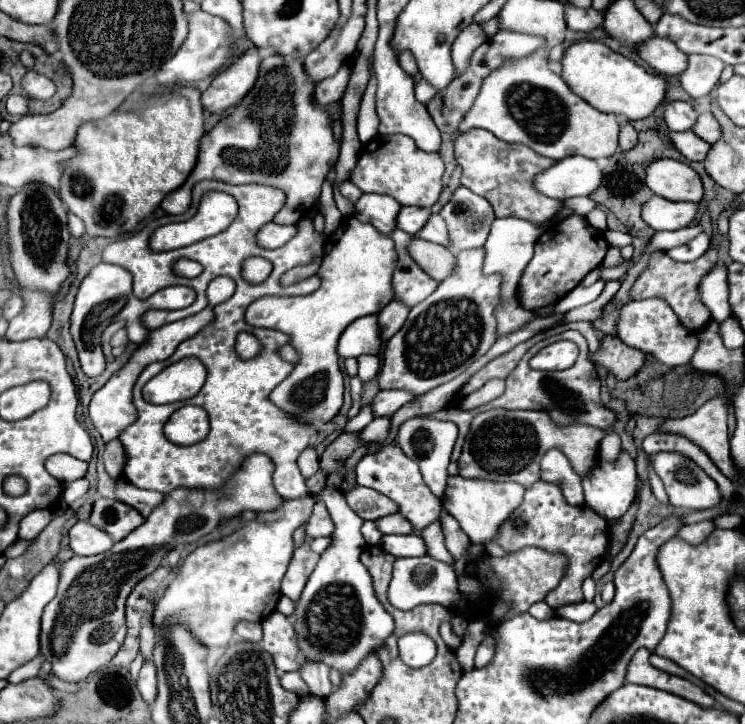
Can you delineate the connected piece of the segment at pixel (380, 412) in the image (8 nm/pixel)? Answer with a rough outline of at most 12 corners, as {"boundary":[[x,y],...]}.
{"boundary":[[381,390],[371,402],[375,418],[393,416],[413,396]]}

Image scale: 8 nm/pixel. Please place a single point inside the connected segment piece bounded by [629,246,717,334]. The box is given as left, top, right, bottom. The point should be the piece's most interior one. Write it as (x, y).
(676, 283)

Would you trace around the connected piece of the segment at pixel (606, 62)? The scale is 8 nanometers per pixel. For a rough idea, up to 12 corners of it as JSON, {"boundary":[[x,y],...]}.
{"boundary":[[601,42],[571,44],[561,76],[599,112],[647,118],[665,78]]}

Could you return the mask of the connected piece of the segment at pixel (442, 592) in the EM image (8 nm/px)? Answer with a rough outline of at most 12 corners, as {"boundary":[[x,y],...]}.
{"boundary":[[431,556],[397,558],[389,602],[447,608],[461,600],[453,566]]}

